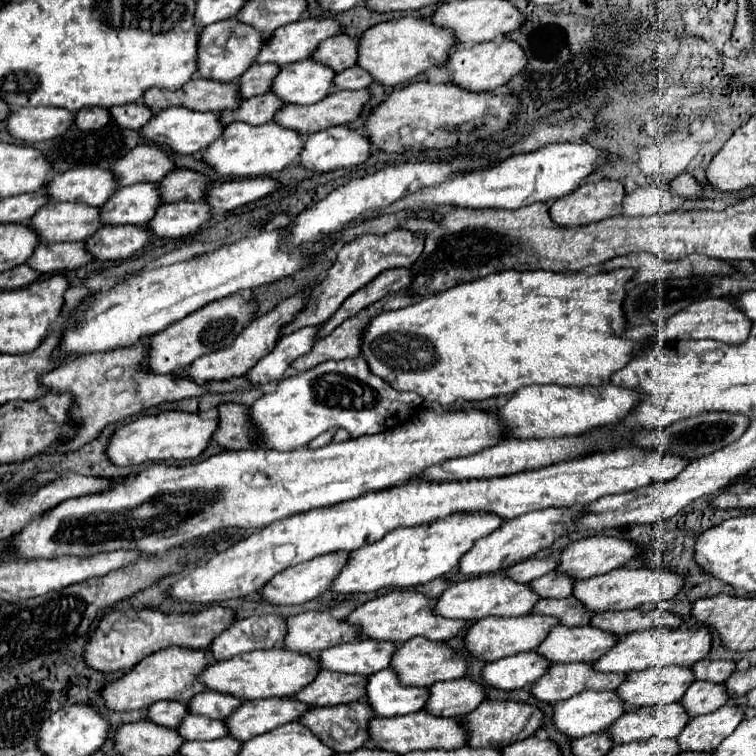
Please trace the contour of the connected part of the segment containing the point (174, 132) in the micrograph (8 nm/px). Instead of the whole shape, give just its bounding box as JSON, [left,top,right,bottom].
[139,107,221,155]

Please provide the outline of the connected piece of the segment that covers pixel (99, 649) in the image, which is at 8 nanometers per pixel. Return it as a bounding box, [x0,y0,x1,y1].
[85,605,233,673]

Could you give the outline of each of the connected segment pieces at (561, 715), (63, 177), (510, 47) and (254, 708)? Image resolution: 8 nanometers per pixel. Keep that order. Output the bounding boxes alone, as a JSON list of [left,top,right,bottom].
[[551,691,625,739],[45,167,115,207],[443,39,525,93],[223,699,309,741]]

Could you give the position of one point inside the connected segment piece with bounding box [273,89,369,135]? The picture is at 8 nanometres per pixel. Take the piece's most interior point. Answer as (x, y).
(340, 107)

